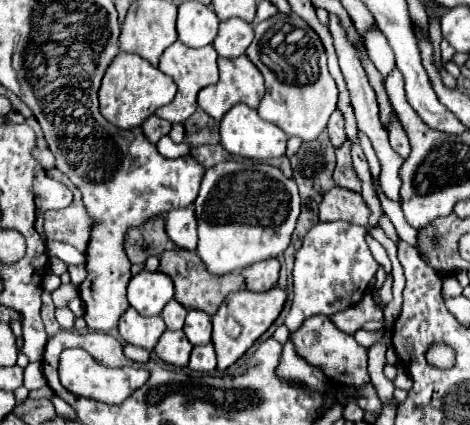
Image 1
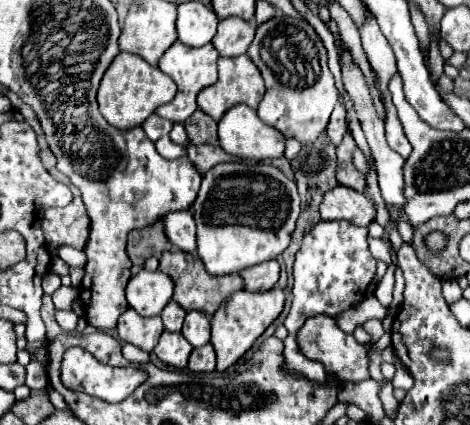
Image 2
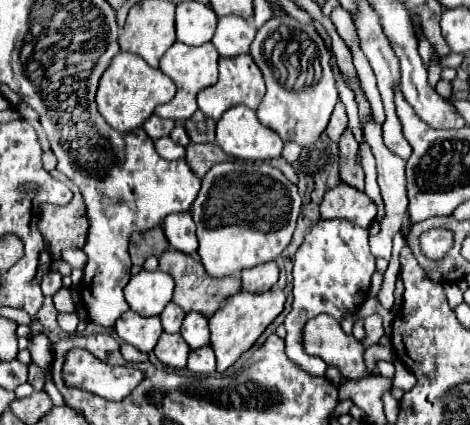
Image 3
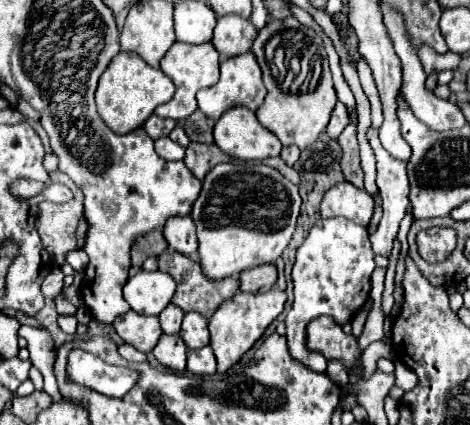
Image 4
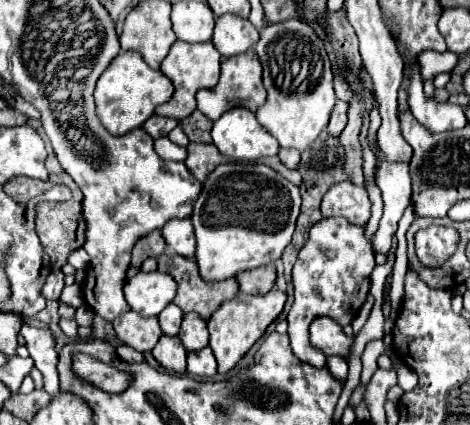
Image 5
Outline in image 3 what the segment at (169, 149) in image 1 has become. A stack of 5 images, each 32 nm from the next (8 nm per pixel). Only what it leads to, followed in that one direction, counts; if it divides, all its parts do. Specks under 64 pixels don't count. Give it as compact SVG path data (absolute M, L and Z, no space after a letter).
M160 138L160 140L154 142L154 146L156 146L156 152L158 152L164 160L180 160L180 158L184 158L184 154L186 154L184 146L176 144L176 142L170 140L170 138Z

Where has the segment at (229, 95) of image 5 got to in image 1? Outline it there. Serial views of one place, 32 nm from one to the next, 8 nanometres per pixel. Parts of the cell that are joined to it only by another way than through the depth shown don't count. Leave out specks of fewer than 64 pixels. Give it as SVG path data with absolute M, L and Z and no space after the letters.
M240 56L240 60L218 58L218 68L220 80L198 94L198 106L214 120L220 120L238 102L258 108L266 92L264 78L248 56Z

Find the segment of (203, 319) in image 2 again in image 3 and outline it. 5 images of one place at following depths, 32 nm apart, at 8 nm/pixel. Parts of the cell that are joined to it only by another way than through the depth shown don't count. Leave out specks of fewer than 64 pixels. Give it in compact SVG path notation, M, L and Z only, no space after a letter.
M188 312L180 330L182 338L186 340L186 344L196 350L202 348L210 342L210 330L208 330L208 318L202 316L200 312Z

